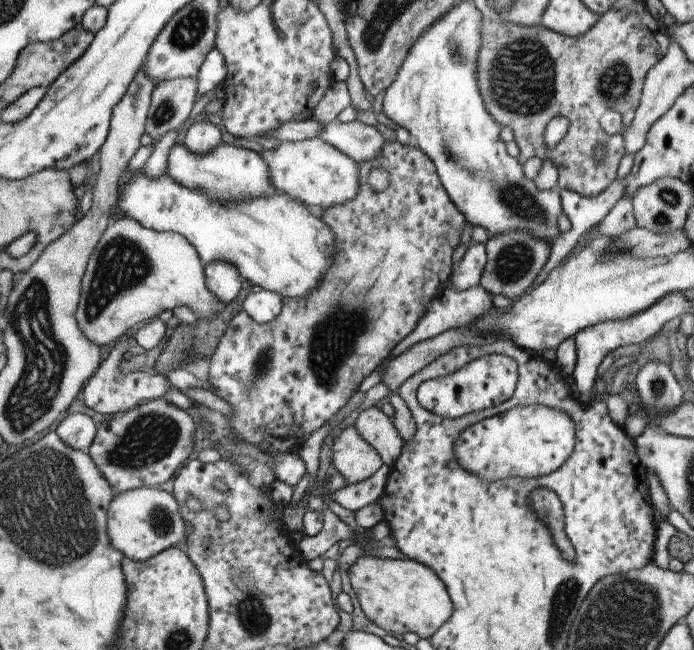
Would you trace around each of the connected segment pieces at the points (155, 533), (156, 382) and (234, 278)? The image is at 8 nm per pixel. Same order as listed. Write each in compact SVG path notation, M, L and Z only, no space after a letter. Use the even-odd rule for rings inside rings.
M142 487L137 490L129 490L122 493L115 493L107 507L108 515L106 516L105 534L109 544L121 552L124 557L134 561L144 561L156 555L158 552L164 551L169 547L175 547L179 543L183 543L185 547L185 534L183 533L183 522L181 518L178 504L175 502L173 495L166 491L160 490L158 487Z
M125 336L124 340L116 342L114 344L116 350L111 352L101 362L100 369L82 386L82 401L84 404L91 408L91 410L99 412L99 414L103 414L107 418L125 412L143 402L146 403L147 401L158 399L172 389L169 382L165 379L165 375L161 373L144 373L143 371L125 373L121 371L119 368L120 358L127 355L127 344L129 344L129 337L127 338L127 336Z
M213 261L204 265L204 279L208 291L213 293L223 306L237 296L243 278L238 268L232 264Z

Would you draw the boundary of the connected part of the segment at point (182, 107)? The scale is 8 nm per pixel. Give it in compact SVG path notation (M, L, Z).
M196 78L164 80L150 94L144 132L157 141L169 130L179 130L196 100Z

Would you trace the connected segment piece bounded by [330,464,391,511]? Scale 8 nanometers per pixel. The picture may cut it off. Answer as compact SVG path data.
M381 465L368 479L360 483L346 484L330 494L330 498L347 510L356 511L375 502L384 491L391 468Z

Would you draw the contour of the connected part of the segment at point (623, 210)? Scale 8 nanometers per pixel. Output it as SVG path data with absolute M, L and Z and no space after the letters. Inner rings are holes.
M621 197L594 227L594 232L614 239L635 227L631 199Z

